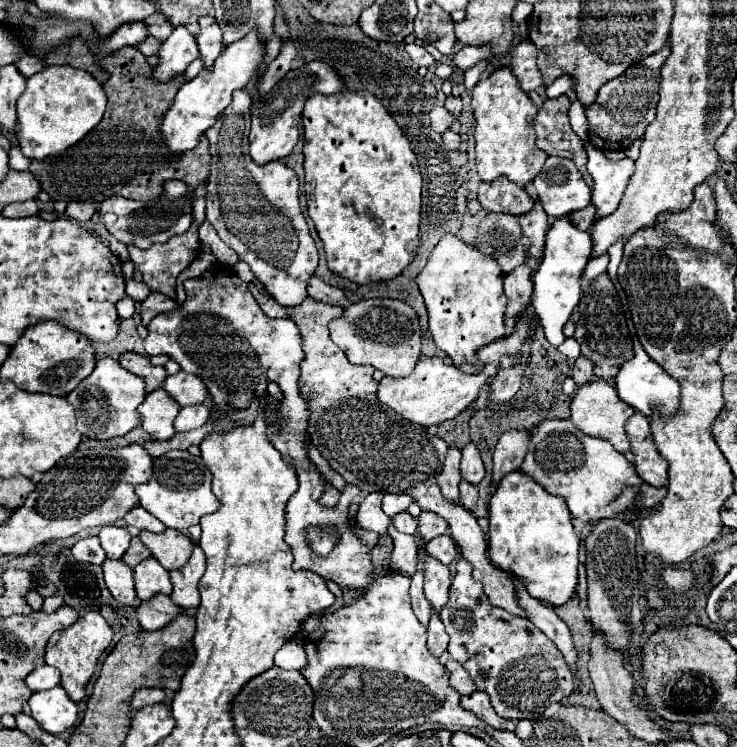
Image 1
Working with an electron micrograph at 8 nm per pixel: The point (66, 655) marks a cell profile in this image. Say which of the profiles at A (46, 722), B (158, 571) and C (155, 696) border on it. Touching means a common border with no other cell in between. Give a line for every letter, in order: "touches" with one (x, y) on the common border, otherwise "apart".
A: touches (67, 695)
B: apart
C: apart

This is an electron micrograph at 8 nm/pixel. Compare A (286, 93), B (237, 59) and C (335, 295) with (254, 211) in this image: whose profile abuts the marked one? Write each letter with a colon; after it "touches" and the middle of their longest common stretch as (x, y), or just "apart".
A: touches (249, 145)
B: touches (224, 108)
C: touches (307, 286)

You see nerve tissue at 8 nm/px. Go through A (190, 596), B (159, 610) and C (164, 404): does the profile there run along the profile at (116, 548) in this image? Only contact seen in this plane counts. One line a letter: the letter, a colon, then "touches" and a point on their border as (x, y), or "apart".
A: apart
B: apart
C: apart

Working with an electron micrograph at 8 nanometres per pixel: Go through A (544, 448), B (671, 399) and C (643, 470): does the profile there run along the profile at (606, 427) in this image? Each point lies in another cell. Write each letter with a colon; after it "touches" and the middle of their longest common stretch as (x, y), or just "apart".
A: touches (596, 436)
B: touches (622, 399)
C: touches (626, 432)

